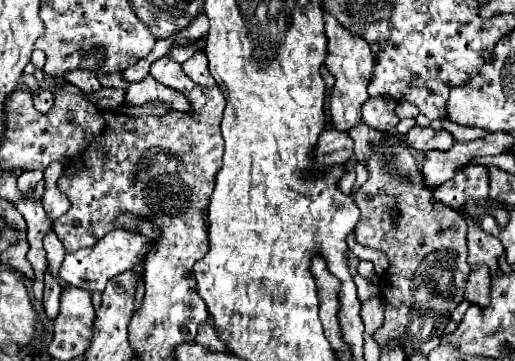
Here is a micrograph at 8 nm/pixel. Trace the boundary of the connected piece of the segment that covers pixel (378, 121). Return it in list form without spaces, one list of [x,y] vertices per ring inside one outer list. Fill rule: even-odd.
[[[376,96],[370,98],[364,108],[362,108],[362,120],[376,130],[382,132],[392,132],[398,124],[398,116],[394,112],[396,108],[396,100],[392,100],[390,96]]]

